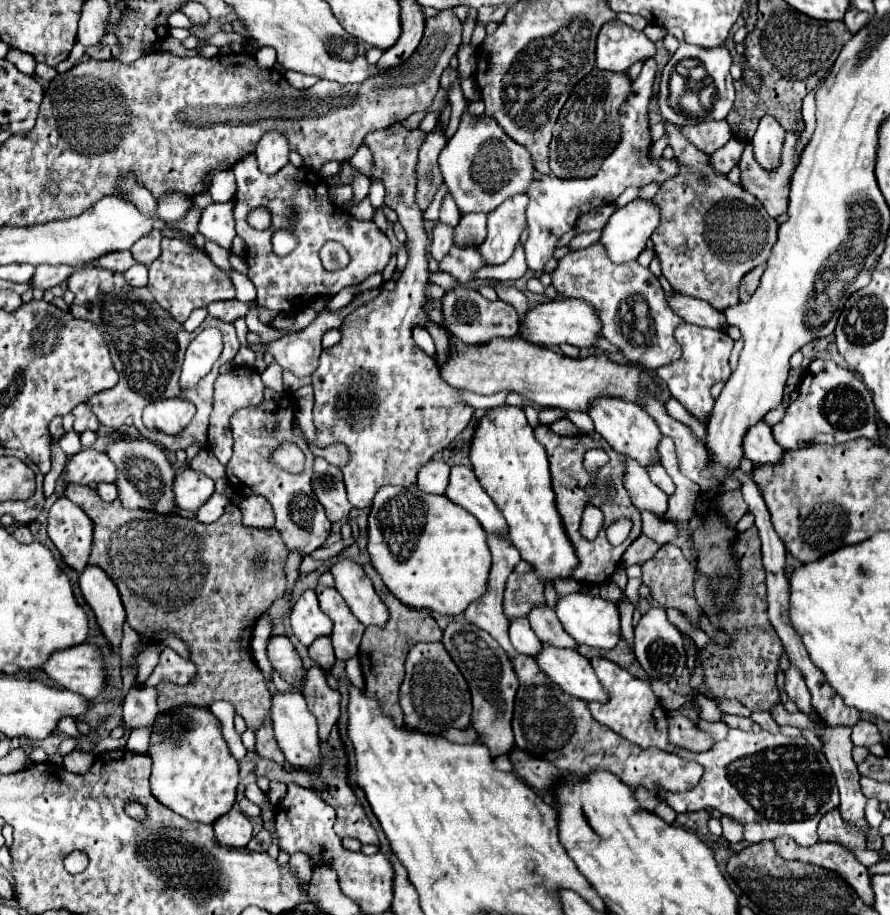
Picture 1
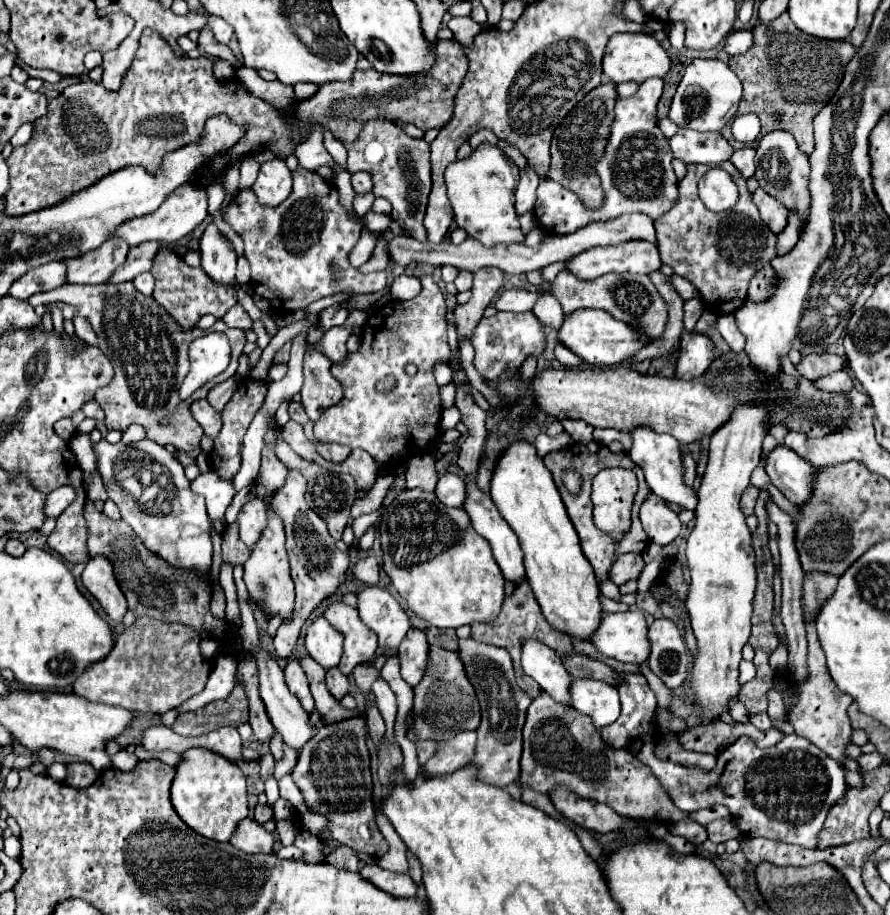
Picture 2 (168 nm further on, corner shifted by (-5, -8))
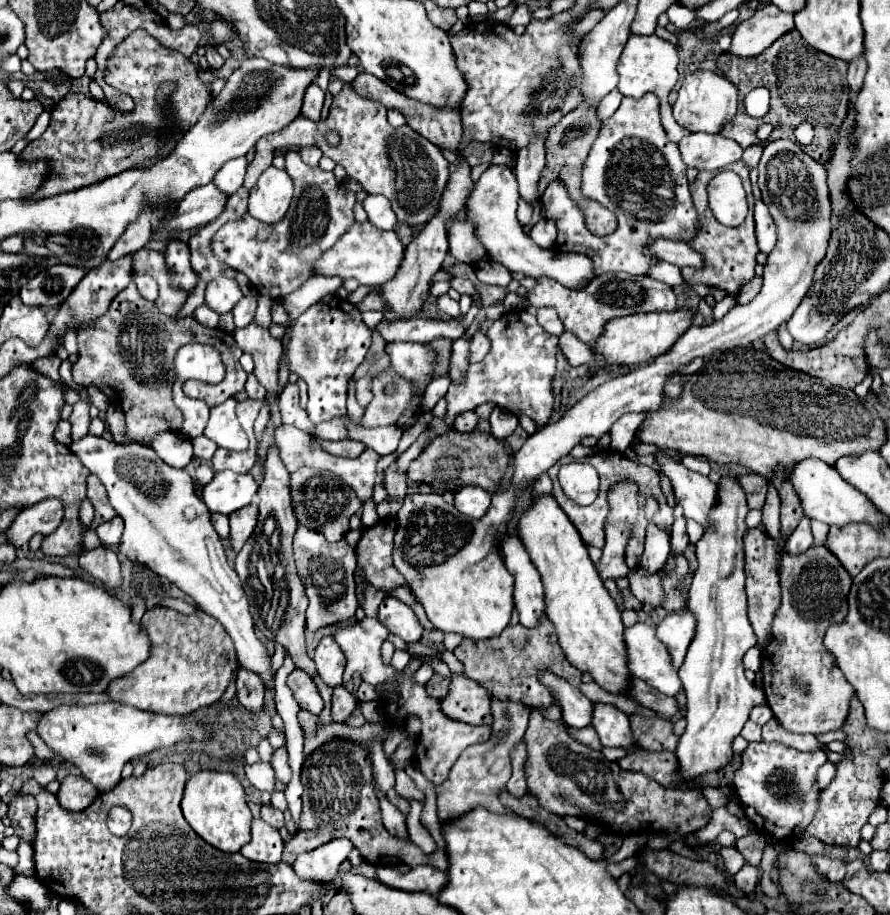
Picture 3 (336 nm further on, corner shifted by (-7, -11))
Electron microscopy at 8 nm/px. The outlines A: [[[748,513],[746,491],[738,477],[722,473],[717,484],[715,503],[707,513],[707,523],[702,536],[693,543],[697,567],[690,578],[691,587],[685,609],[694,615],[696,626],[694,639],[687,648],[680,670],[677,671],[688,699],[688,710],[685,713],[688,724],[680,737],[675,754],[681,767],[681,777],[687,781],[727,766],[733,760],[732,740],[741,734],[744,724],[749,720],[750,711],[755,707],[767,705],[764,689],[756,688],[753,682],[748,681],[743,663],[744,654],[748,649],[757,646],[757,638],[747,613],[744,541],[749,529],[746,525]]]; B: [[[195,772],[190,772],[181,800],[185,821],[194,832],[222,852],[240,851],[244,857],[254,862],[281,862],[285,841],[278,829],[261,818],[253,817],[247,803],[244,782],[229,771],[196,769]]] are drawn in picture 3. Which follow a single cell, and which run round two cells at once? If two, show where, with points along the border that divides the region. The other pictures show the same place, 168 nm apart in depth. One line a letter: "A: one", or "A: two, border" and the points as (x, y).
A: one
B: two, border (254, 818), (250, 824), (249, 839), (238, 850)

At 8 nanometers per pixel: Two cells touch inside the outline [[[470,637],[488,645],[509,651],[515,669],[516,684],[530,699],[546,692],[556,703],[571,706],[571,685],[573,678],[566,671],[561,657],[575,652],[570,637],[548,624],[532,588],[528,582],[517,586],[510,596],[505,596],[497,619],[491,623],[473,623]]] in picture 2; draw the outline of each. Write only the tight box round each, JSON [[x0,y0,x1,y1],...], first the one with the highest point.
[[470,582,575,699],[521,640,573,706]]

